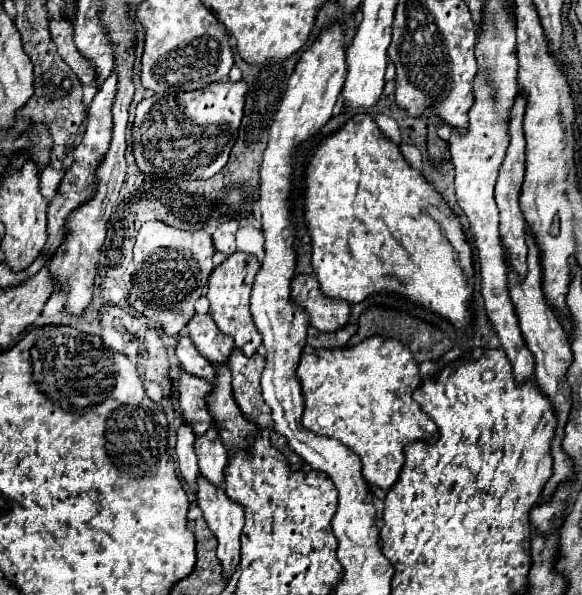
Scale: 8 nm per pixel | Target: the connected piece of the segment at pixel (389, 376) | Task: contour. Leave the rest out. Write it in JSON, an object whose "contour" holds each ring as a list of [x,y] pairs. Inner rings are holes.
{"contour":[[[368,337],[354,347],[308,349],[300,357],[296,375],[304,397],[302,425],[316,435],[332,437],[354,451],[360,457],[364,479],[372,485],[390,489],[396,483],[400,469],[404,467],[404,445],[414,439],[432,439],[438,433],[432,419],[422,411],[422,407],[416,407],[412,399],[412,391],[420,385],[422,377],[412,353],[396,339]]]}

